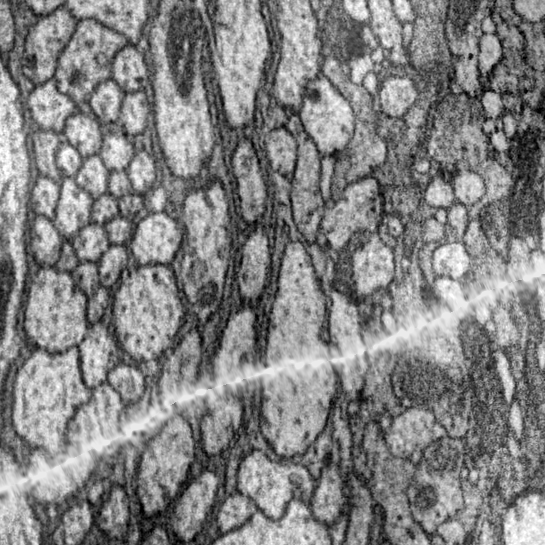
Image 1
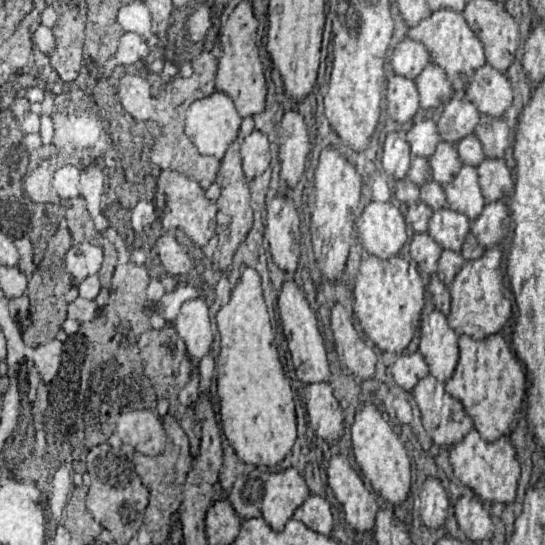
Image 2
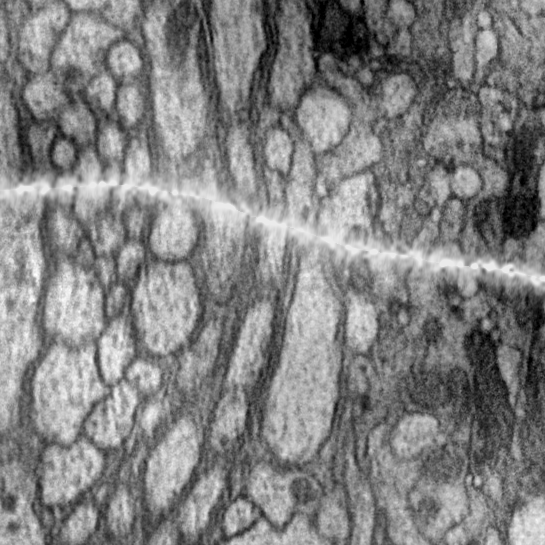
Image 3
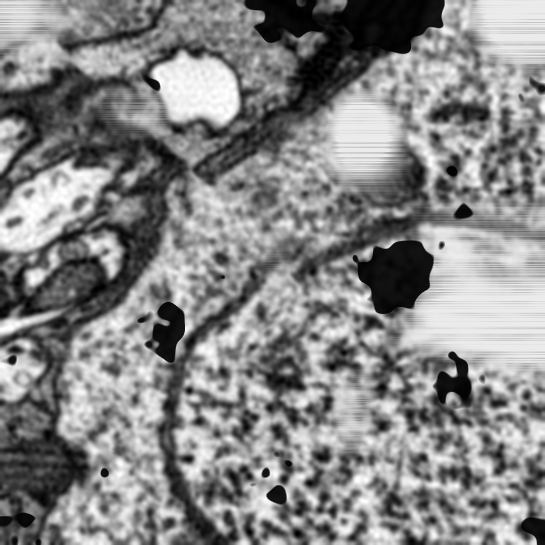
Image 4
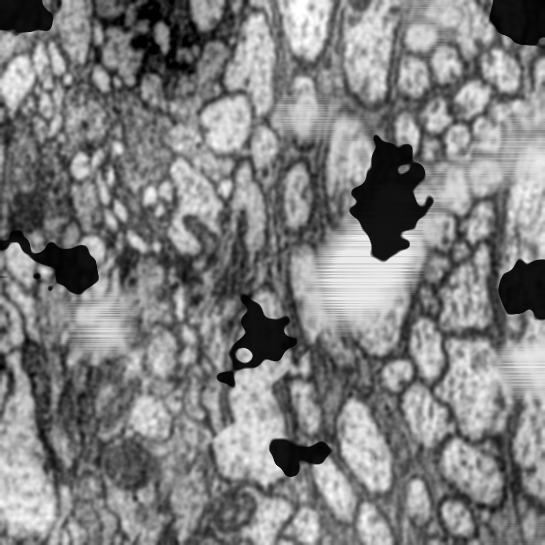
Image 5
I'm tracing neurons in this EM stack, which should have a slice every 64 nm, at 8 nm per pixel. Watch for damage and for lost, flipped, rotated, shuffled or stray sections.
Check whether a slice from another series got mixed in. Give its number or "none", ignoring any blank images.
4

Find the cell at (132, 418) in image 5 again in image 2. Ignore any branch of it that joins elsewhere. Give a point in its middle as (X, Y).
(142, 430)

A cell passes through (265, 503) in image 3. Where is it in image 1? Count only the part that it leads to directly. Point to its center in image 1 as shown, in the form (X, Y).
(271, 485)

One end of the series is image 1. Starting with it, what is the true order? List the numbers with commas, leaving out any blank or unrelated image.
1, 3, 2, 5

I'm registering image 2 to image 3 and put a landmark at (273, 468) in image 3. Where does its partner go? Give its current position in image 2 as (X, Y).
(282, 467)

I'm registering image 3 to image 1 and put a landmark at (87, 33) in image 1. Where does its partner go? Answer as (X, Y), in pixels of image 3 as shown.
(82, 29)

